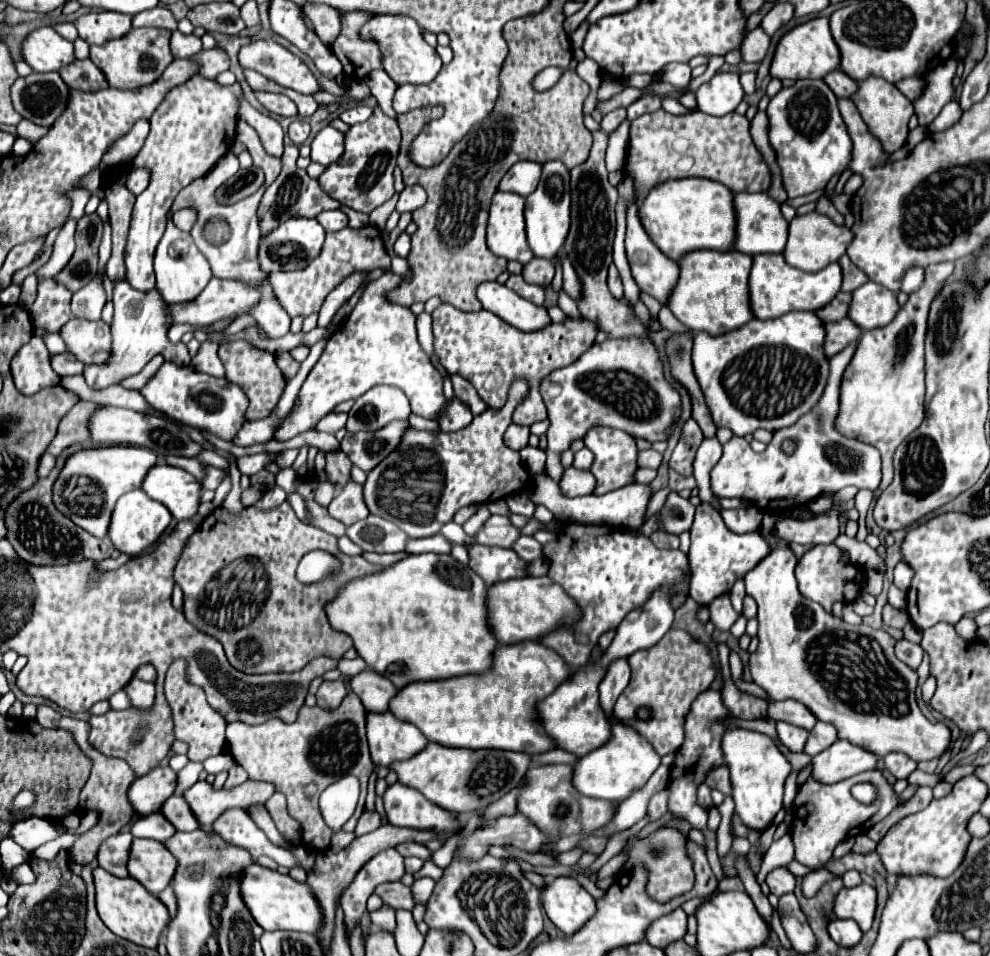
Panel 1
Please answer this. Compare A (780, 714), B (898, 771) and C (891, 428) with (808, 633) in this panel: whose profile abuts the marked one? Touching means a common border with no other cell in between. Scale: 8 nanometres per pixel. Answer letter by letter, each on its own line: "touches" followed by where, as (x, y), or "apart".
A: touches (801, 704)
B: touches (903, 754)
C: apart

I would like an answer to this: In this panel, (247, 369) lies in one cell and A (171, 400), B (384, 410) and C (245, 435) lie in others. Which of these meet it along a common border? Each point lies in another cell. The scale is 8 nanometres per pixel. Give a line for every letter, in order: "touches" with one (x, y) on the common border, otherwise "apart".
A: touches (242, 393)
B: apart
C: touches (273, 407)

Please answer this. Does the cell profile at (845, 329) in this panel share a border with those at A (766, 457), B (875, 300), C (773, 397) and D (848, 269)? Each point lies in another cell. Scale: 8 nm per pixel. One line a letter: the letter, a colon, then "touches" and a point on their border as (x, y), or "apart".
A: touches (844, 348)
B: touches (854, 323)
C: touches (823, 342)
D: apart

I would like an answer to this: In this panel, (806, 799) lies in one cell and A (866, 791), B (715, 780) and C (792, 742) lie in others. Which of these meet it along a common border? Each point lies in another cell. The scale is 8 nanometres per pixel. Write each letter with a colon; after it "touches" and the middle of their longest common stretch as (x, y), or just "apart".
A: touches (864, 802)
B: apart
C: apart

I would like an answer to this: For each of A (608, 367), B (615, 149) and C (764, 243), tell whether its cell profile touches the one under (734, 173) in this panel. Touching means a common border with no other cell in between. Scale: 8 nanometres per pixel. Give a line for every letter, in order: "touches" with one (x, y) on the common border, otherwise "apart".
A: apart
B: touches (628, 143)
C: touches (749, 192)

